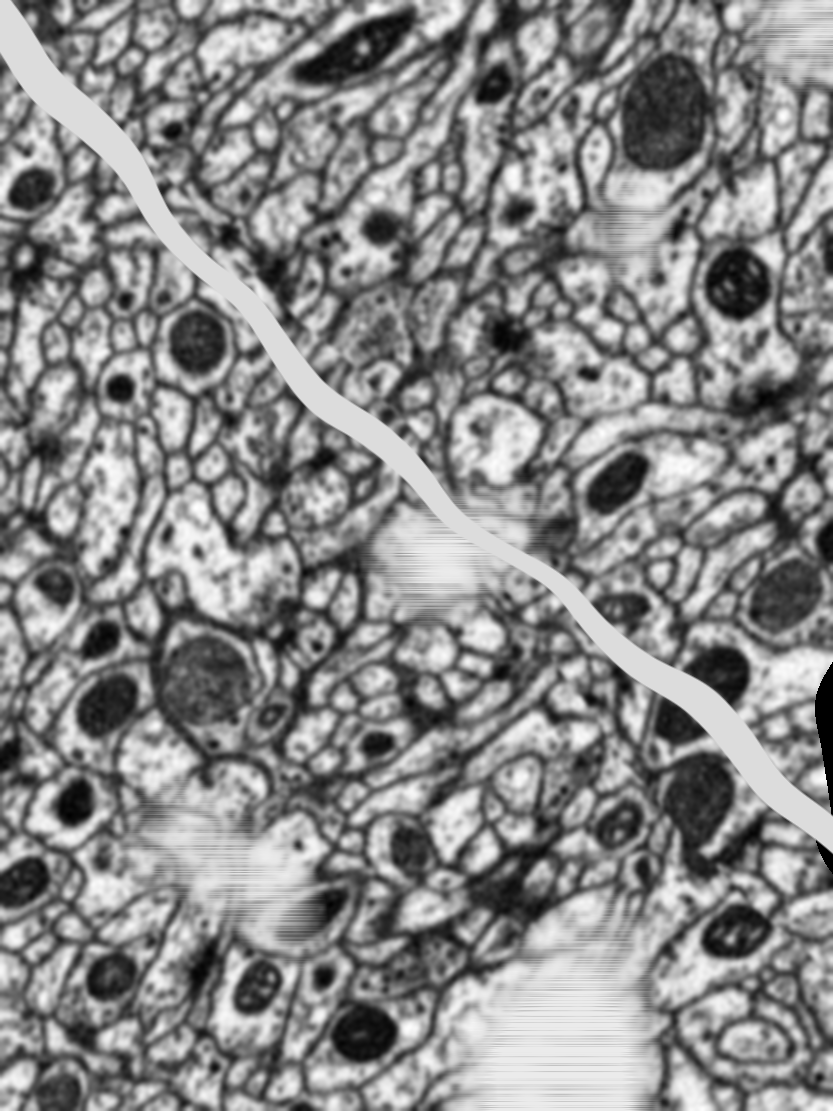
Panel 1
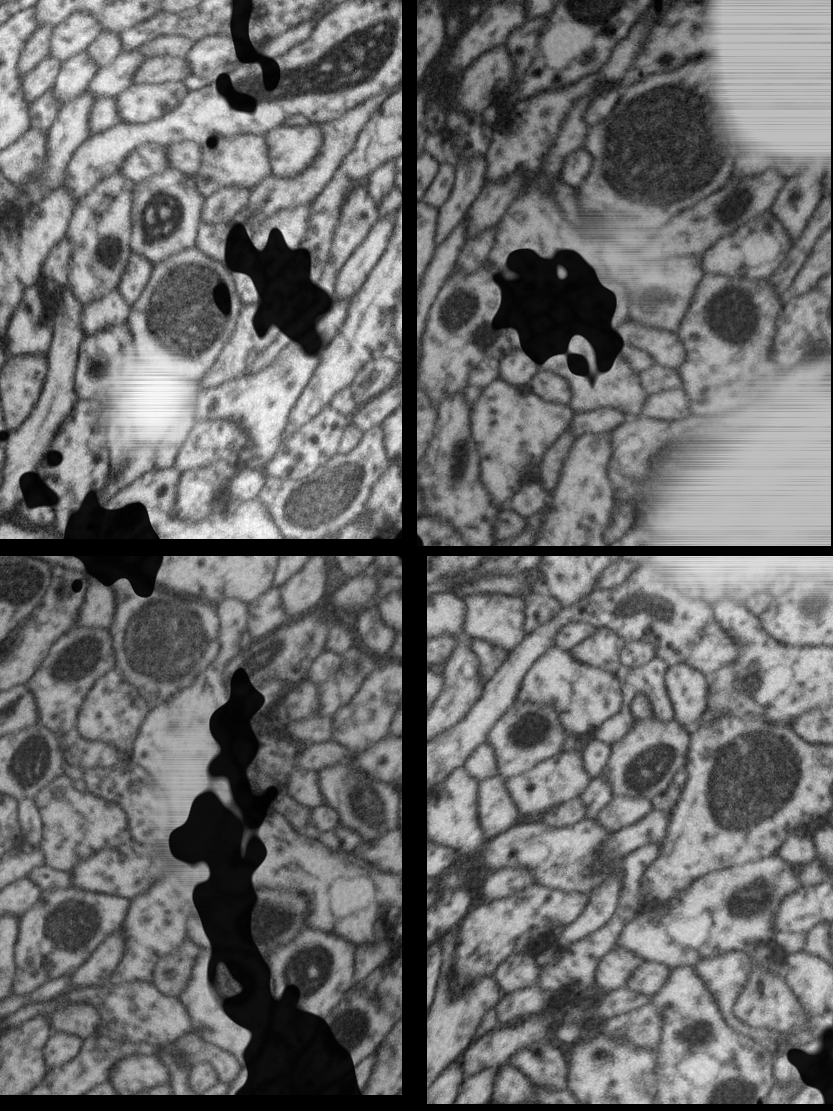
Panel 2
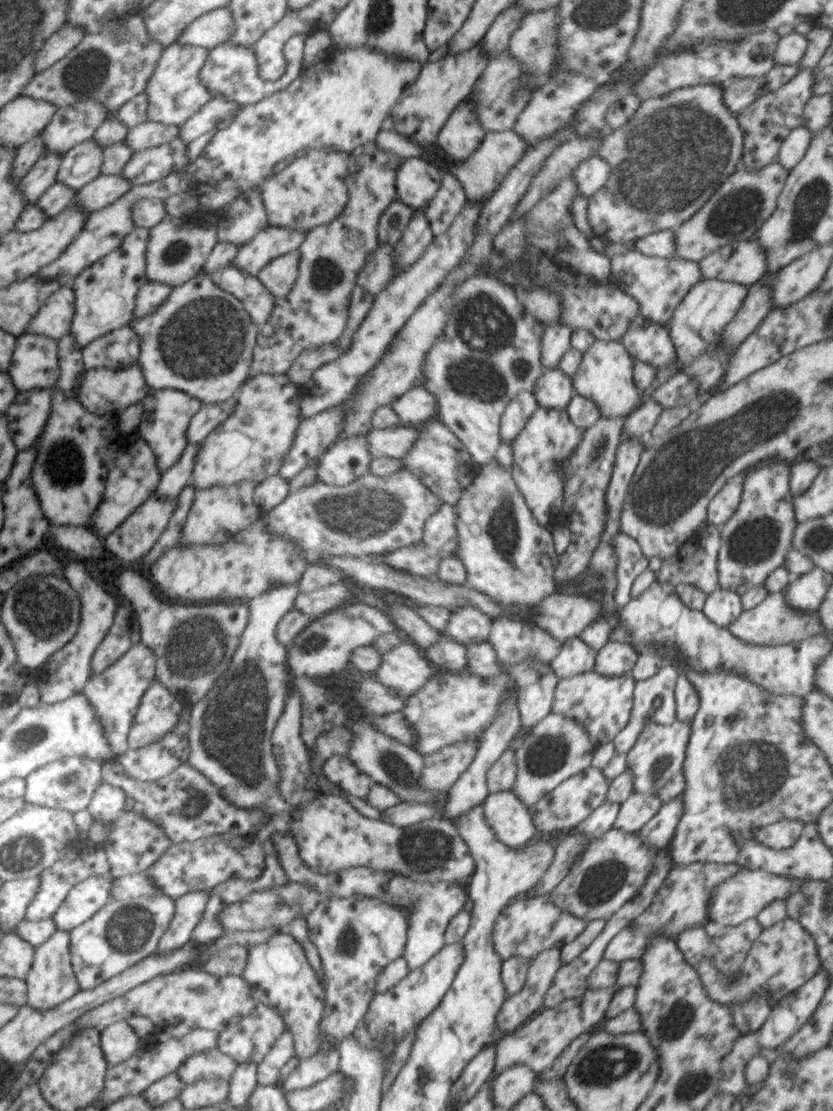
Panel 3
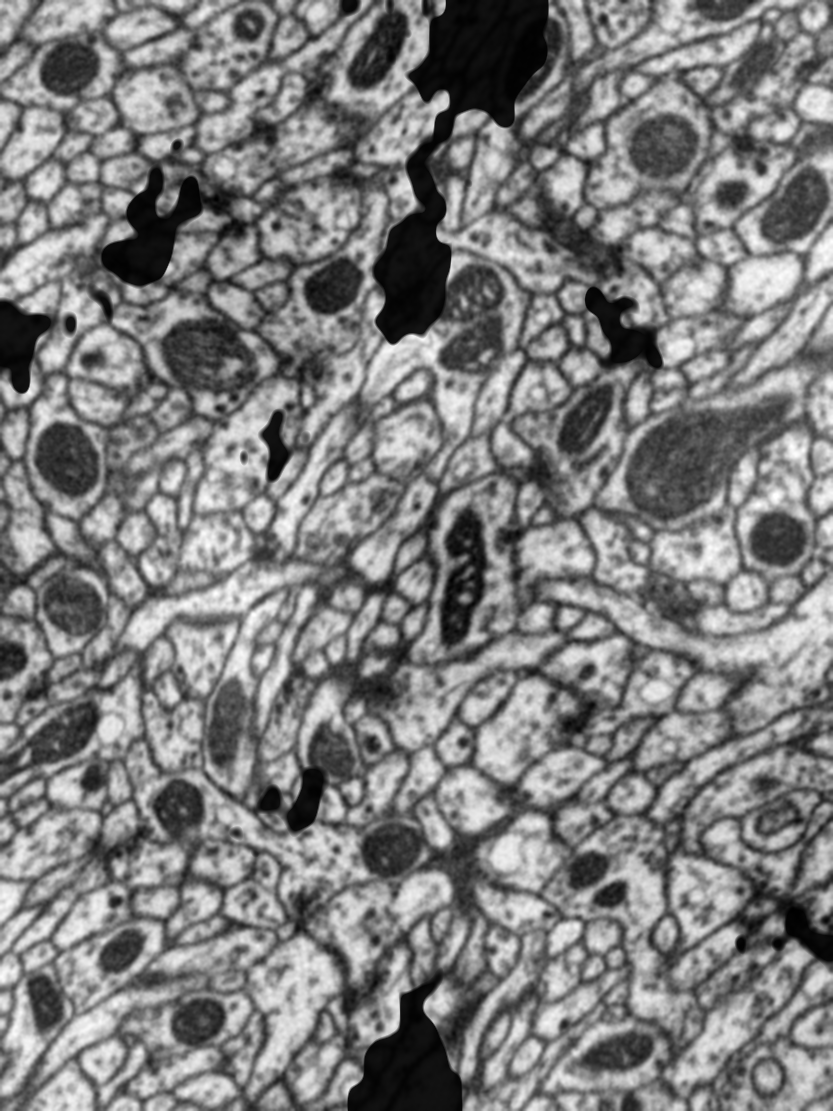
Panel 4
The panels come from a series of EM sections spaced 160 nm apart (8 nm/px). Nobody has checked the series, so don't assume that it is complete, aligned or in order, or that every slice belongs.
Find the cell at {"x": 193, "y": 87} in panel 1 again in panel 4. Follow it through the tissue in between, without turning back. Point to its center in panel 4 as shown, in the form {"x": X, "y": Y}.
{"x": 109, "y": 145}

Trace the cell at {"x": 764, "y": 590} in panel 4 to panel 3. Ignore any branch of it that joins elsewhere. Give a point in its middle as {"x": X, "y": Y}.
{"x": 723, "y": 607}

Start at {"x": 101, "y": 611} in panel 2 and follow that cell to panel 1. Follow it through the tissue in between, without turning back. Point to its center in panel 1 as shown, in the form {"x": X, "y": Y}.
{"x": 144, "y": 613}

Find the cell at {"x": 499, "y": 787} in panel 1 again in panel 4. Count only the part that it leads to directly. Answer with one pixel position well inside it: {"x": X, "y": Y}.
{"x": 538, "y": 718}

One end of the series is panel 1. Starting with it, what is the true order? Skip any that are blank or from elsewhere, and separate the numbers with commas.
1, 2, 3, 4

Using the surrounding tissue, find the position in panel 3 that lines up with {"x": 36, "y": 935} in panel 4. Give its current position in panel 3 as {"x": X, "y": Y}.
{"x": 43, "y": 918}

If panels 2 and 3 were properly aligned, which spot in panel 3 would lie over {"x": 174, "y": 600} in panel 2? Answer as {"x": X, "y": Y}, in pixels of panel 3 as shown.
{"x": 206, "y": 605}

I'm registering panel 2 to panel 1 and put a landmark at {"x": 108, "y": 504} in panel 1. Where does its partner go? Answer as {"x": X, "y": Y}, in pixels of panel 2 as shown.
{"x": 81, "y": 486}

